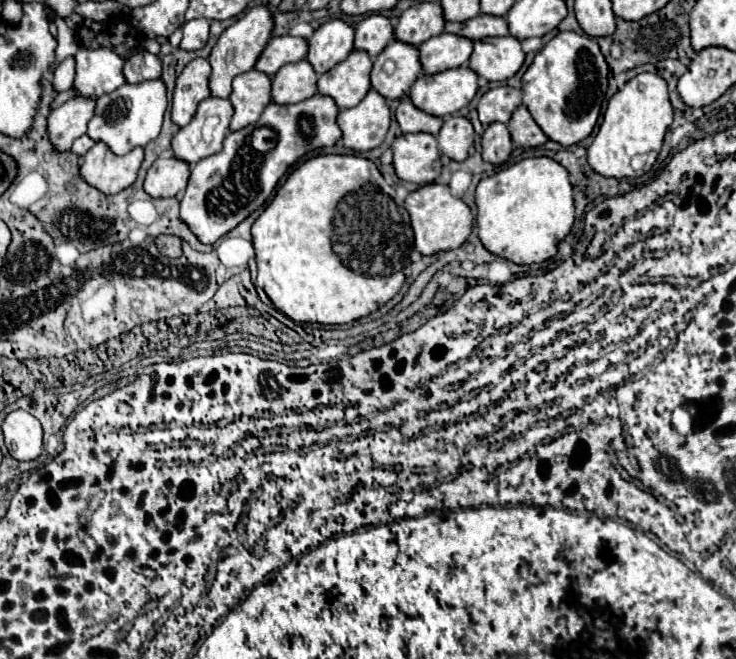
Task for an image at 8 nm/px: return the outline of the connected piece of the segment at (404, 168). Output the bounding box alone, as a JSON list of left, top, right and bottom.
[393,133,441,185]

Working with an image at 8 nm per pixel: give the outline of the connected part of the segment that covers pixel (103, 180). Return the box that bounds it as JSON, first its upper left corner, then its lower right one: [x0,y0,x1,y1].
[81,143,143,195]

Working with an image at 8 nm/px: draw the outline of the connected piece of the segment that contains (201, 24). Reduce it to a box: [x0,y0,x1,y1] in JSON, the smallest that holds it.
[179,19,209,51]

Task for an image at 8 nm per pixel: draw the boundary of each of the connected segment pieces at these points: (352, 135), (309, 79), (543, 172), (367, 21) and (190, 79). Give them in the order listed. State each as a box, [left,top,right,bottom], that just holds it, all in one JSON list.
[[337,89,391,151],[271,61,317,105],[475,157,575,265],[353,15,393,57],[171,59,211,127]]

